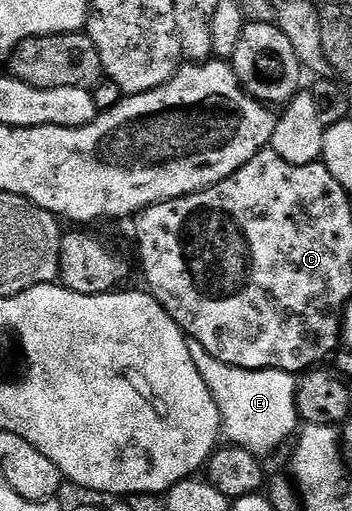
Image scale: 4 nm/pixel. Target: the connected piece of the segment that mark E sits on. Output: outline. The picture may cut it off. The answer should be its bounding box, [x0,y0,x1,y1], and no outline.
[189,340,298,458]

